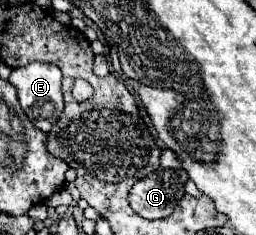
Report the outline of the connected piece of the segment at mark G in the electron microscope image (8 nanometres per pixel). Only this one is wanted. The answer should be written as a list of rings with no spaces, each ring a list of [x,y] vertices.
[[[164,149],[162,151],[162,159],[160,159],[160,169],[156,169],[154,173],[150,173],[148,177],[140,179],[132,189],[130,189],[130,207],[144,219],[166,219],[178,205],[178,201],[184,197],[184,185],[188,181],[188,173],[186,169],[182,169],[178,157],[174,155],[174,151]]]

